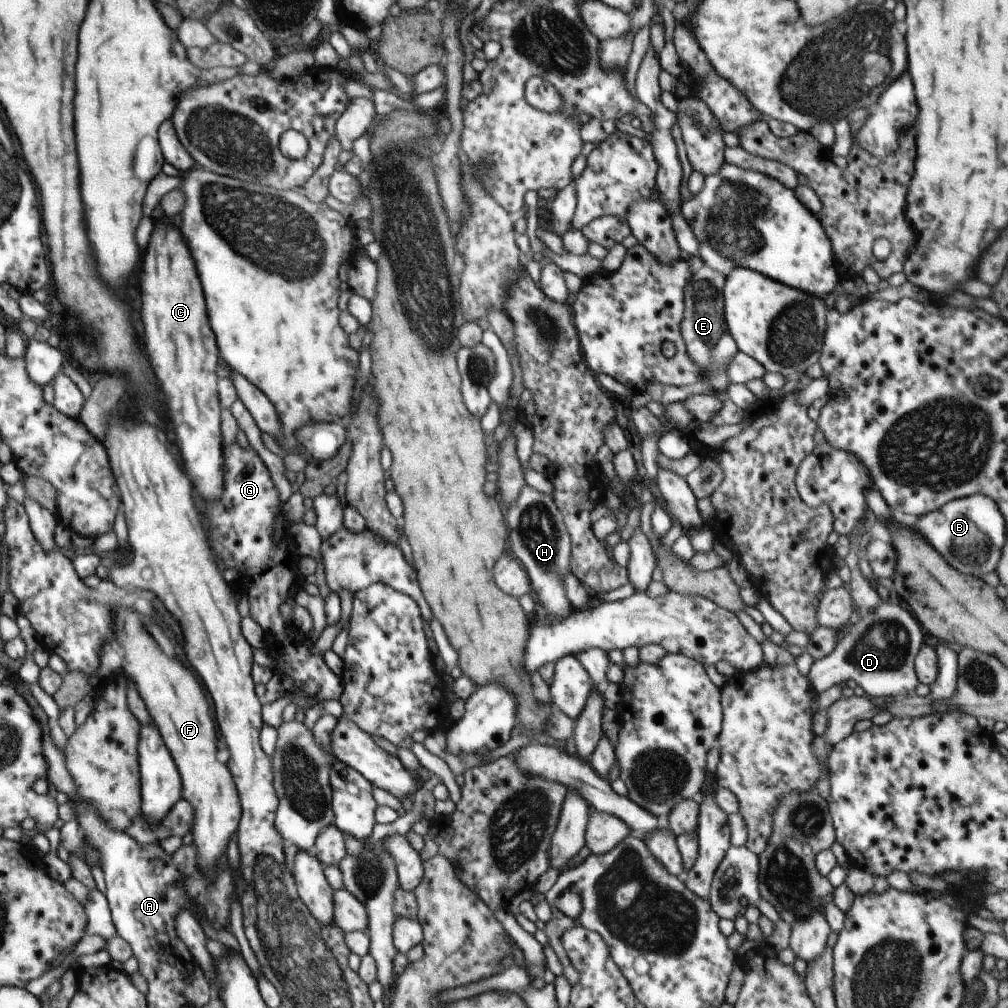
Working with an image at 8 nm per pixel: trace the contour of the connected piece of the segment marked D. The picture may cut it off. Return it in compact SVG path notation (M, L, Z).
M894 600L880 604L872 612L865 612L844 640L831 654L816 660L807 673L815 693L853 679L868 696L902 699L916 690L919 684L914 667L916 656L926 634L919 622L901 602Z

